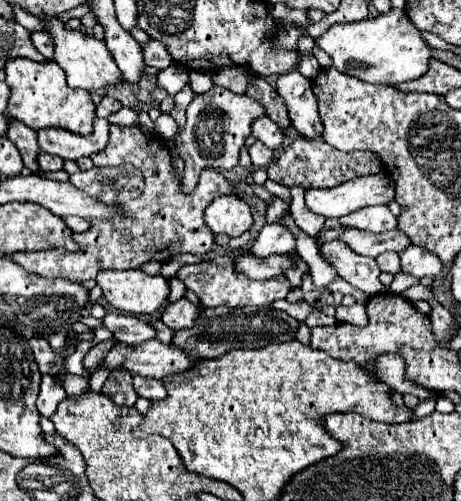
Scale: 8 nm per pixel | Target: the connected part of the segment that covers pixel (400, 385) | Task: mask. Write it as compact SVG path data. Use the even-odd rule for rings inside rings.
M381 353L377 359L371 361L371 369L375 371L375 375L381 381L385 381L391 389L395 389L399 393L413 393L419 399L439 399L439 397L443 397L443 393L429 391L421 385L407 381L405 359L399 353Z

